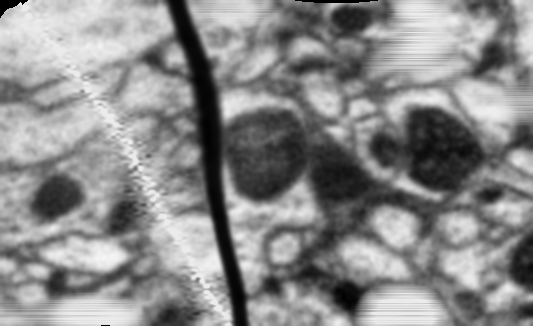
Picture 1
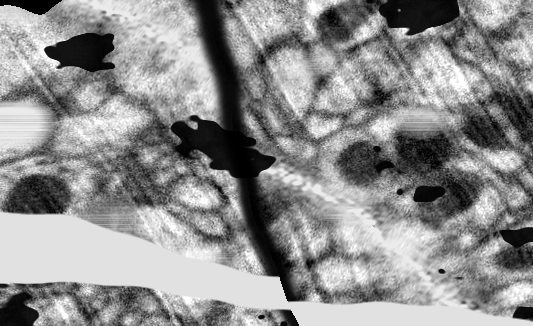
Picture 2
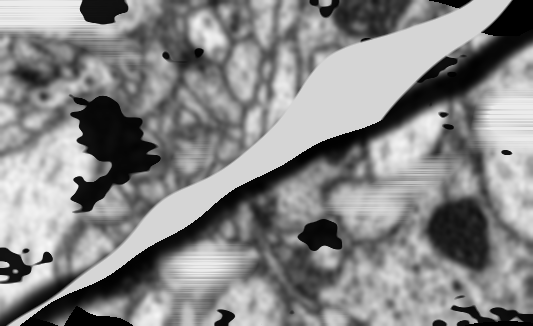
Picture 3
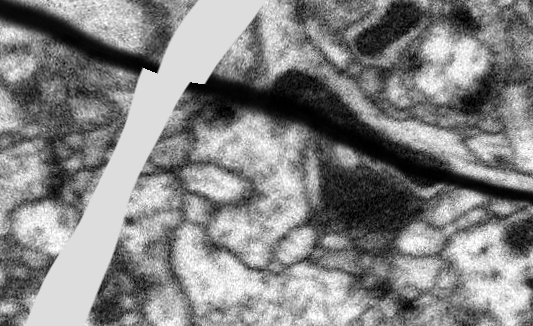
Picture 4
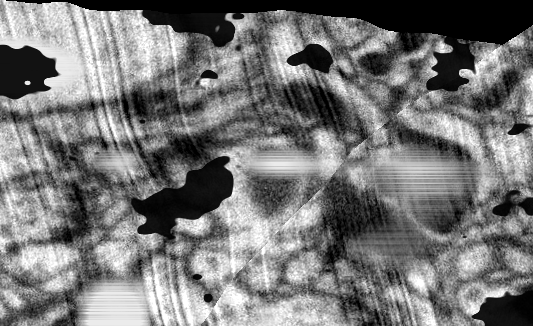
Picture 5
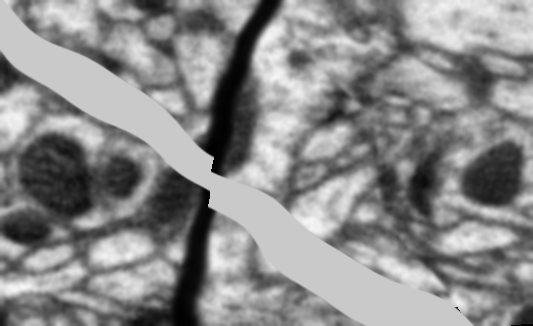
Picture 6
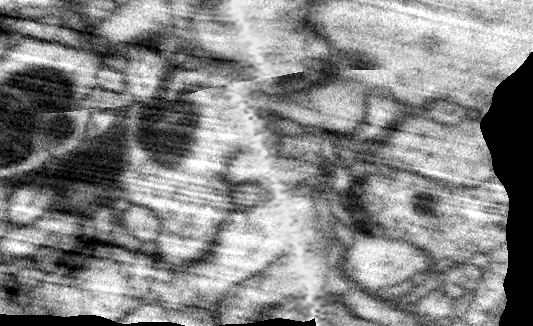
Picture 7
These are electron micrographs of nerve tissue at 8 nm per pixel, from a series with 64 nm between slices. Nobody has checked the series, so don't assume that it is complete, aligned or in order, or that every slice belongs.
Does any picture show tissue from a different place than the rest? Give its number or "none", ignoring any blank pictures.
3

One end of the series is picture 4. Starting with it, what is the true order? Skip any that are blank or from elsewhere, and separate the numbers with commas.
4, 5, 7, 1, 6, 2

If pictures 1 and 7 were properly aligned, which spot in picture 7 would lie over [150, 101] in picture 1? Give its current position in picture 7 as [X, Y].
[344, 121]

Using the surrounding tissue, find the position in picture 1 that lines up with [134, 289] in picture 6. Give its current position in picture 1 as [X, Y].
[357, 262]

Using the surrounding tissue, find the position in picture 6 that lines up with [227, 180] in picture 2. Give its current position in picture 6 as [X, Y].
[300, 125]

